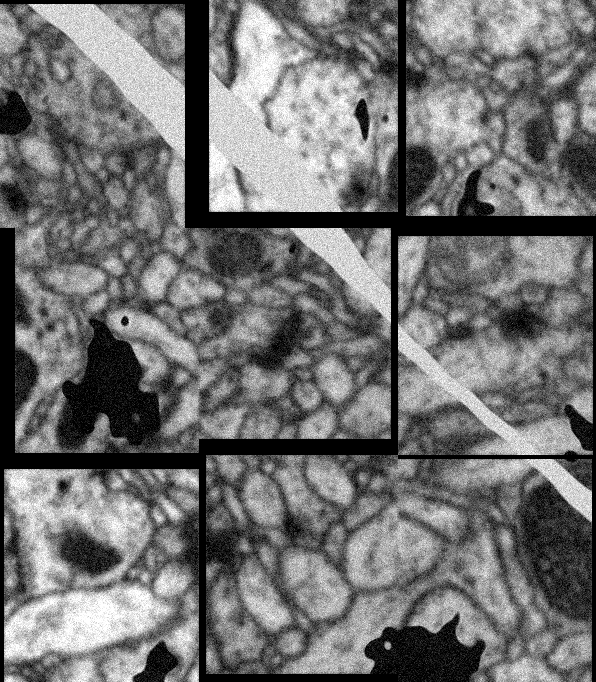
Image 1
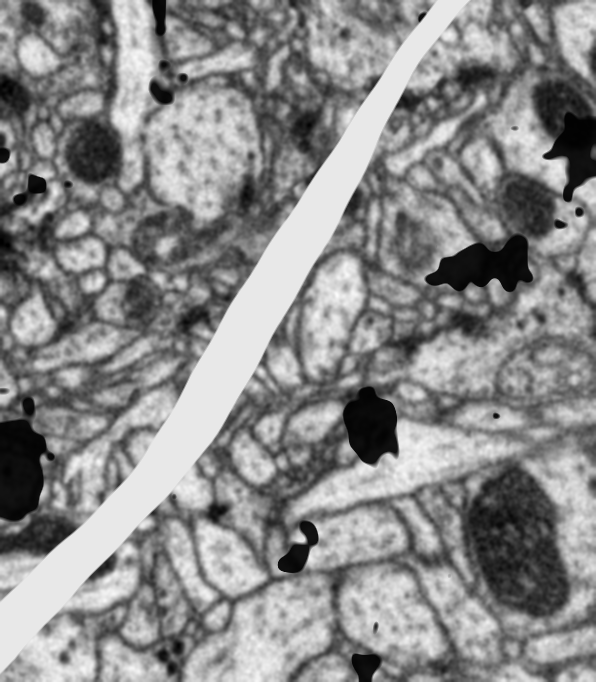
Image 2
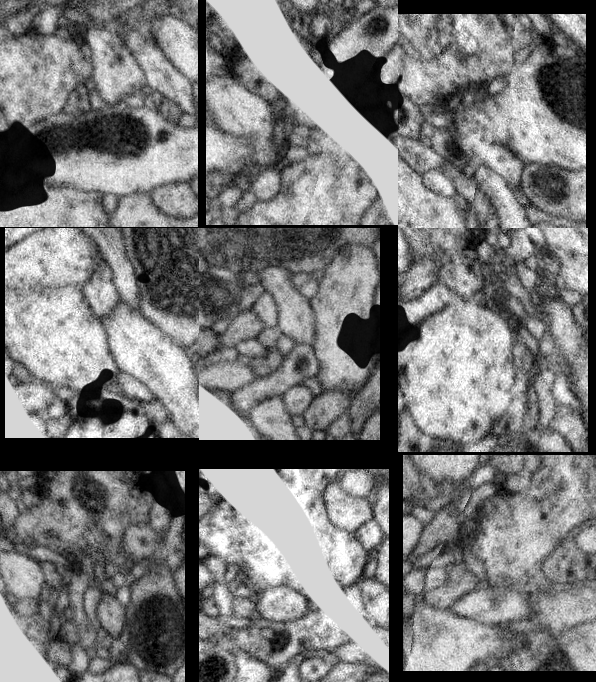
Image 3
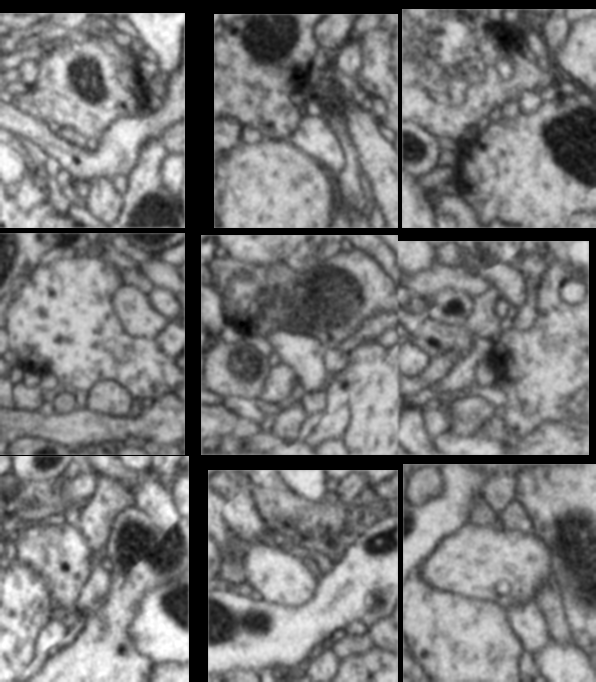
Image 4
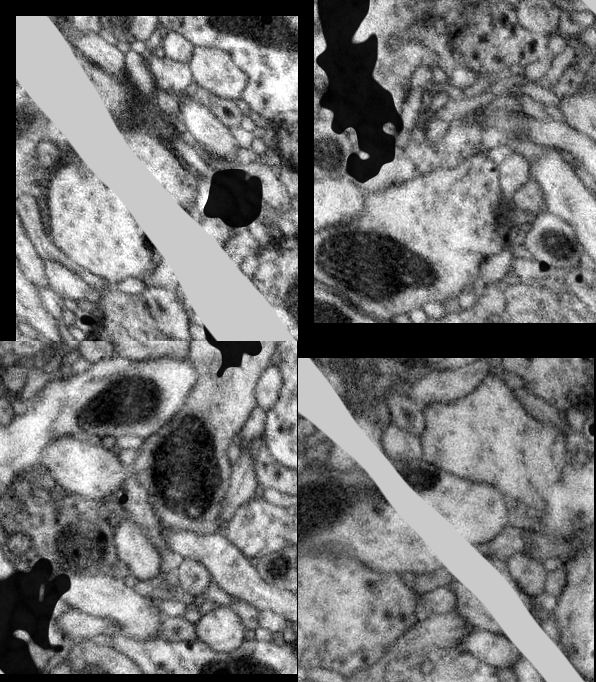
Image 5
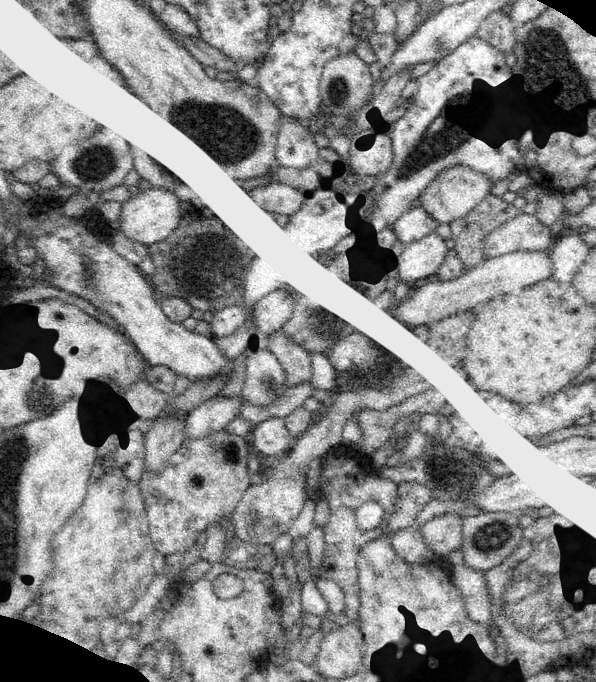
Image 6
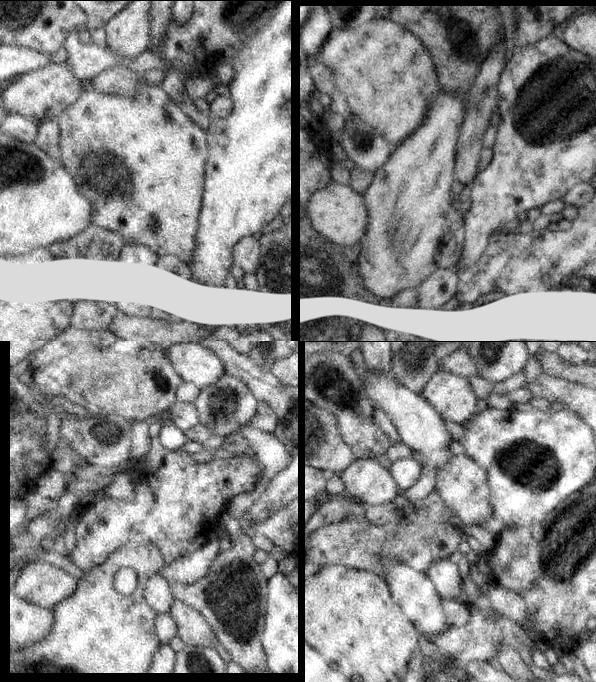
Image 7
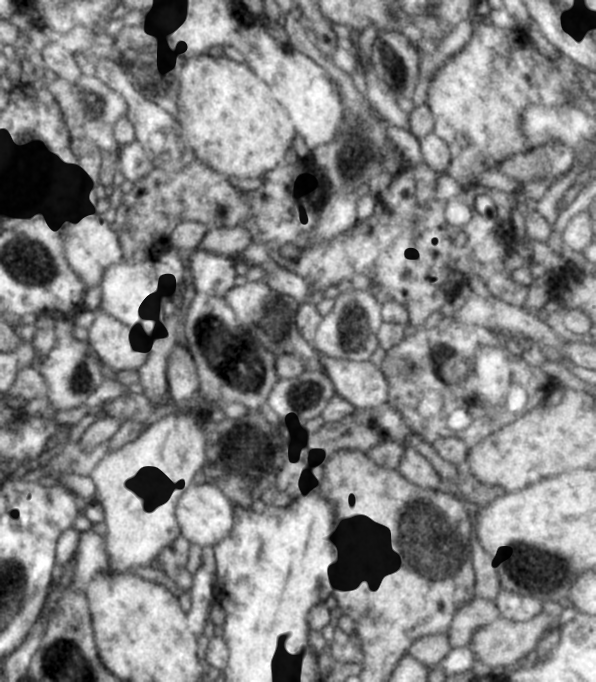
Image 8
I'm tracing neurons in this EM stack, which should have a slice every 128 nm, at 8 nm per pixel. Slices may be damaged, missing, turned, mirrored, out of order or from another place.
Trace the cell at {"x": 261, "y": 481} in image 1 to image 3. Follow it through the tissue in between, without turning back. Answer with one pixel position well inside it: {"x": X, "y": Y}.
{"x": 182, "y": 45}

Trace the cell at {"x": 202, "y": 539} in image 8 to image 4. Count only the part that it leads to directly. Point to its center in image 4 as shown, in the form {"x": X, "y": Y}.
{"x": 282, "y": 579}

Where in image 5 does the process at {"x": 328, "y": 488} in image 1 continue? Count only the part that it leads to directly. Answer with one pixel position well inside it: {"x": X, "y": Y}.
{"x": 109, "y": 597}

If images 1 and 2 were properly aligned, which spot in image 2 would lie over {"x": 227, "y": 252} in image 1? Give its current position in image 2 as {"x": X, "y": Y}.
{"x": 150, "y": 236}

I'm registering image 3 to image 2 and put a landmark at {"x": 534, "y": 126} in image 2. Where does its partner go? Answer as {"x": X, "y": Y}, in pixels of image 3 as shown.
{"x": 551, "y": 110}

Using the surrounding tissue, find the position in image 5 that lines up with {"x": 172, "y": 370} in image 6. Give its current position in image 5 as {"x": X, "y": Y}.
{"x": 561, "y": 582}

